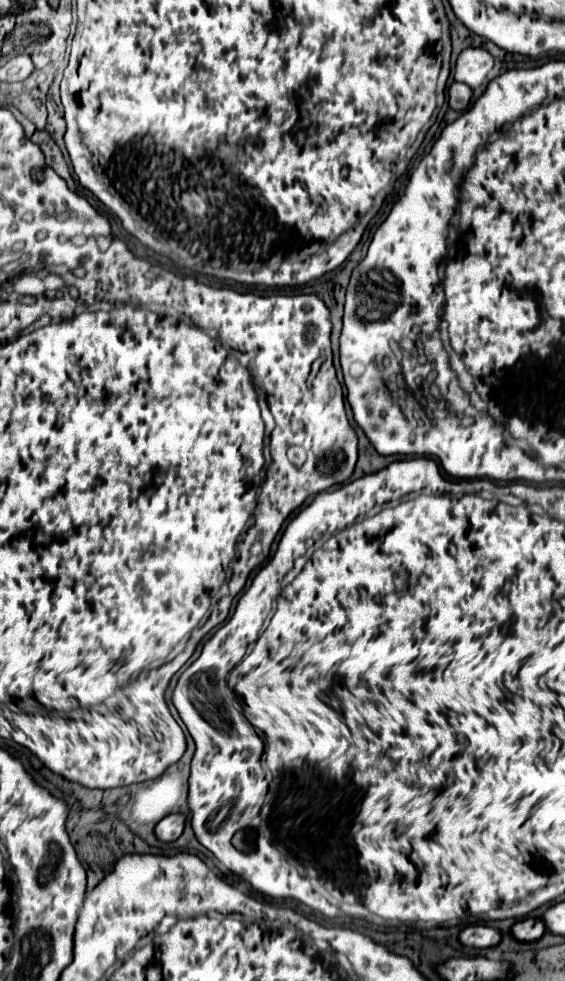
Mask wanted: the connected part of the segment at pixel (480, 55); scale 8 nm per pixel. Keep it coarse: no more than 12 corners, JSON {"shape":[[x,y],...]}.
{"shape":[[466,48],[454,78],[474,90],[486,80],[494,58],[484,48]]}

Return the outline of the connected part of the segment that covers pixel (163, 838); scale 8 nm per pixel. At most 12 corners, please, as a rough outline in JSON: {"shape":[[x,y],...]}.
{"shape":[[170,814],[156,824],[160,842],[174,842],[184,830],[184,816]]}

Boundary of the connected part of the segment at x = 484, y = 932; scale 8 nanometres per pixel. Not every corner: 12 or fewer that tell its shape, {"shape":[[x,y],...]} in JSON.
{"shape":[[466,926],[460,944],[490,948],[500,942],[500,932],[490,926]]}

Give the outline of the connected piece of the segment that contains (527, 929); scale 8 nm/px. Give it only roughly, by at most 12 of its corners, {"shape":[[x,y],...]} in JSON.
{"shape":[[520,920],[510,934],[534,942],[546,932],[542,920]]}

